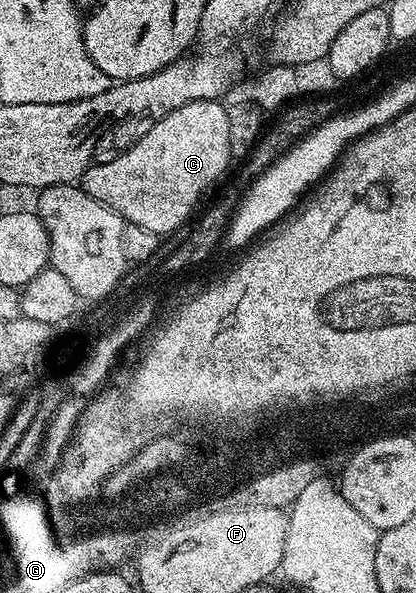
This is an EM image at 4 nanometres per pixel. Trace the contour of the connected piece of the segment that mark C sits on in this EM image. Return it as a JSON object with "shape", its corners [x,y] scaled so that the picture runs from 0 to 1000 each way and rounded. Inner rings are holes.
{"shape":[[[529,169],[459,172],[397,199],[377,199],[365,214],[320,243],[262,273],[233,272],[204,288],[197,317],[226,337],[262,347],[296,364],[300,376],[337,379],[382,398],[399,398],[423,388],[462,361],[462,346],[536,297],[548,273],[560,272],[553,256],[553,202],[541,174]]]}

